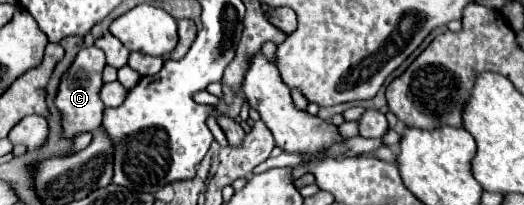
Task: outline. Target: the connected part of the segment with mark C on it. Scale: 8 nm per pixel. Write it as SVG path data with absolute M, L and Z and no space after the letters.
M96 46L82 48L72 66L62 74L60 84L58 84L58 94L54 98L56 108L62 116L62 138L74 138L82 132L94 132L100 128L100 122L104 118L106 106L100 100L100 88L102 88L102 70L106 66L104 52Z

